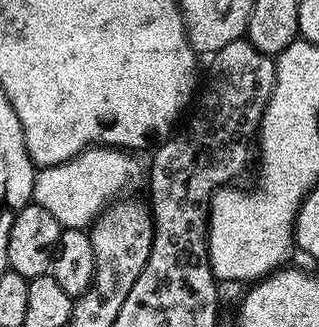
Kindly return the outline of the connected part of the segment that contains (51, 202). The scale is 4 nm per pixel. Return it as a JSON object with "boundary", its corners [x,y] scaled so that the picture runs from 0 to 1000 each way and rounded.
{"boundary":[[[279,456],[179,508],[116,517],[97,615],[166,664],[191,697],[273,694],[332,618],[313,599],[313,520],[326,520],[326,471],[285,471]]]}

